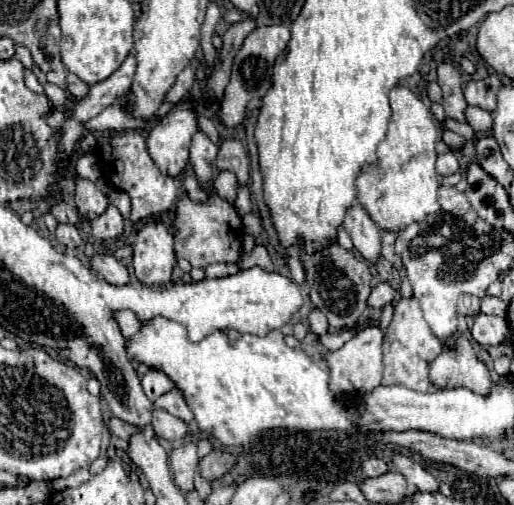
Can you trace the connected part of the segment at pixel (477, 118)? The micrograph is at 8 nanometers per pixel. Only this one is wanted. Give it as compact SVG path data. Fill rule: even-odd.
M469 106L467 112L467 124L475 130L475 132L489 132L491 130L491 124L493 124L493 118L491 118L491 112L483 110L483 108L477 108L477 106Z

